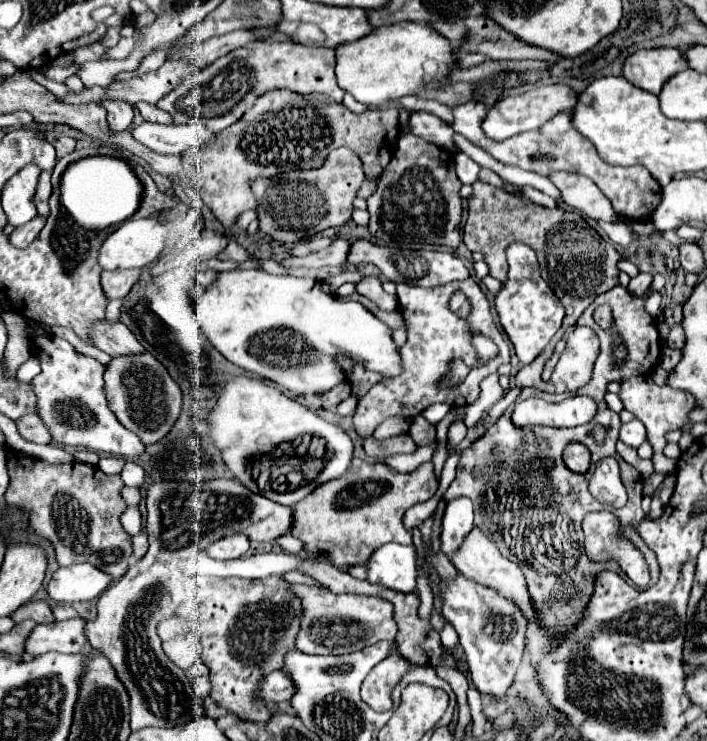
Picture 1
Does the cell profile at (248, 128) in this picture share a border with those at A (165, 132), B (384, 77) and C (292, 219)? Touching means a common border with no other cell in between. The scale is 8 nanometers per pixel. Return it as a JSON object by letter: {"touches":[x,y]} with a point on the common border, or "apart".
{"A":{"touches":[202,143]},"B":{"touches":[381,105]},"C":{"touches":[329,153]}}

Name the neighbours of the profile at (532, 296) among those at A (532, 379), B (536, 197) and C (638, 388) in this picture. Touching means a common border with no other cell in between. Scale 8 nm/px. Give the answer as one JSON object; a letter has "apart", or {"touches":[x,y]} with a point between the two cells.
{"A":{"touches":[538,354]},"B":"apart","C":"apart"}

